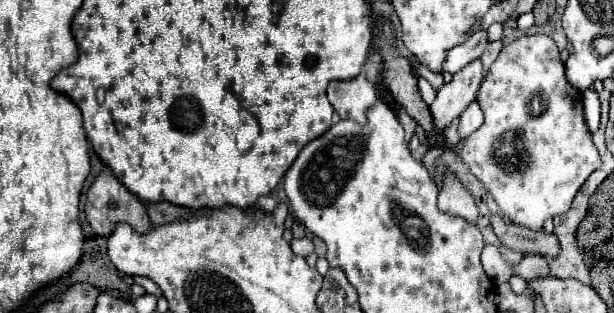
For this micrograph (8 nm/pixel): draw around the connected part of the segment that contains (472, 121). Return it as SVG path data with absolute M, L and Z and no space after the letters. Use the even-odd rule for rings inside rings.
M472 102L460 116L460 138L466 138L470 136L474 130L478 130L484 122L484 112L480 110L478 102Z

